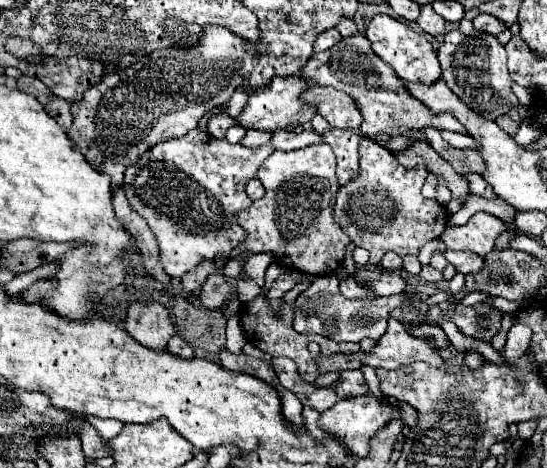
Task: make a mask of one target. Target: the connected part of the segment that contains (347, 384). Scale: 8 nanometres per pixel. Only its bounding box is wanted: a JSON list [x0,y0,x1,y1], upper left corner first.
[335,369,369,397]

